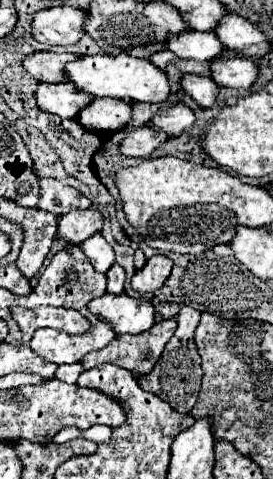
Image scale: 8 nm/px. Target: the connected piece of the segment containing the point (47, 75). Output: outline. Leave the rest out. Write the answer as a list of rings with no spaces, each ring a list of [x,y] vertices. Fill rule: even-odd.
[[[38,51],[24,59],[24,69],[38,81],[64,83],[64,81],[68,81],[68,77],[64,75],[64,65],[74,59],[78,59],[78,57],[70,55],[70,53]]]

